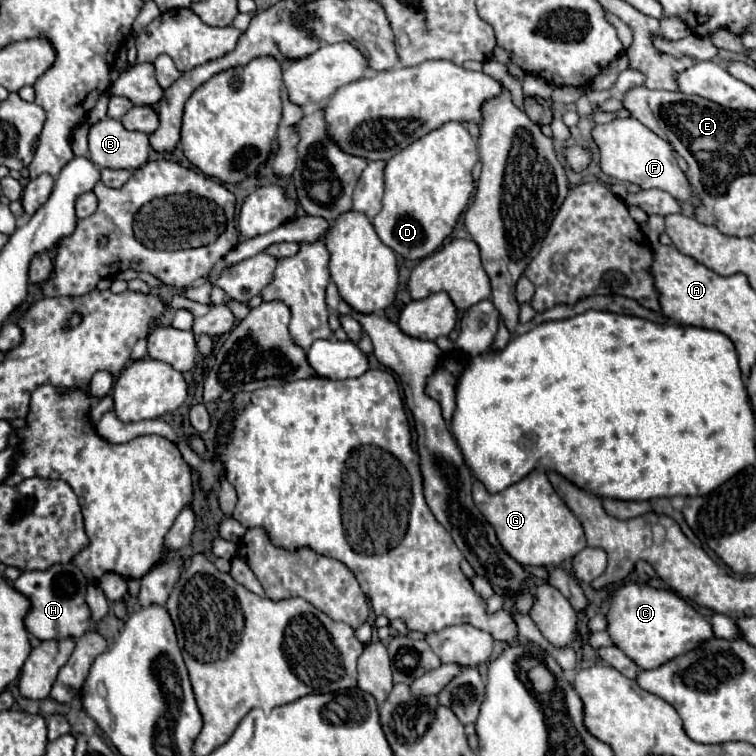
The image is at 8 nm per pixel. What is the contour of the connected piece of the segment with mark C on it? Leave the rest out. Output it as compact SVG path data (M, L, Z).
M627 583L615 591L607 621L607 631L613 643L625 655L631 655L631 659L635 659L635 663L639 663L643 669L657 669L715 637L711 623L677 593L653 589L641 583Z

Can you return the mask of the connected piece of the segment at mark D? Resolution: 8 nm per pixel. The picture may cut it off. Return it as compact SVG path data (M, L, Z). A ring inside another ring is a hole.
M449 121L439 129L429 131L425 137L413 141L395 157L391 157L385 165L385 195L383 209L371 221L381 241L391 247L395 253L405 259L417 261L431 255L447 235L451 235L457 217L467 209L471 193L473 193L473 177L471 171L477 163L477 141L469 135L467 127L457 121Z

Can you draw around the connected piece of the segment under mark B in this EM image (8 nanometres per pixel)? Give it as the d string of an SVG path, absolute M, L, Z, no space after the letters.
M107 117L95 123L89 131L89 159L99 167L109 169L129 169L135 171L147 163L149 157L149 137L139 131L127 131L119 121Z

